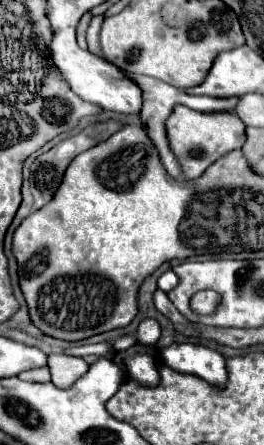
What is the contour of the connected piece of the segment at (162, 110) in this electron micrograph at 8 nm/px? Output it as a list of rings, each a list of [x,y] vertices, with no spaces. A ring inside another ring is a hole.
[[[127,73],[127,77],[131,77],[131,79],[139,85],[139,89],[143,91],[141,121],[143,121],[149,137],[153,139],[159,155],[161,155],[161,163],[165,165],[165,169],[169,171],[171,177],[181,177],[181,175],[183,175],[183,173],[181,173],[181,165],[179,165],[179,161],[175,159],[173,151],[169,149],[169,139],[167,139],[167,129],[165,129],[165,121],[167,121],[167,117],[171,115],[171,109],[173,109],[177,103],[187,105],[187,107],[191,107],[191,109],[197,109],[197,111],[201,111],[201,113],[213,113],[213,111],[217,111],[217,109],[235,109],[237,97],[229,97],[229,99],[213,99],[213,97],[197,97],[197,95],[191,97],[191,95],[187,95],[183,89],[175,89],[175,87],[171,87],[171,85],[159,81],[159,79],[151,79],[151,77],[147,77],[147,75],[131,75],[131,73]]]

